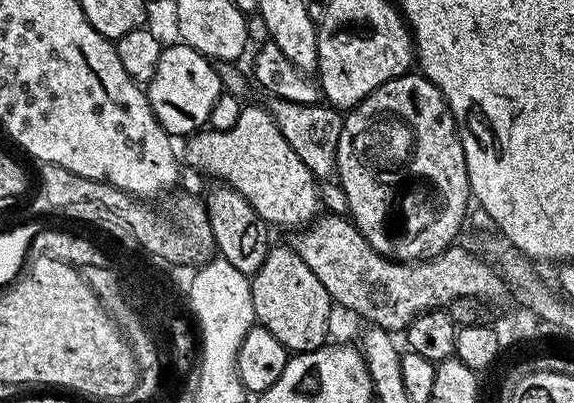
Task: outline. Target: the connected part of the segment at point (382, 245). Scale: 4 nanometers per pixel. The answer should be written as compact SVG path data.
M411 70L402 76L392 78L384 82L384 86L376 86L368 98L364 98L355 108L345 113L340 130L340 142L338 143L338 167L336 169L336 180L342 183L342 192L346 195L346 204L350 207L349 219L364 234L366 241L381 256L387 256L390 260L401 260L403 262L417 262L420 260L432 260L441 252L446 252L455 247L458 235L462 232L462 223L466 220L466 207L472 204L472 193L470 191L470 179L468 178L468 166L462 138L458 130L458 124L450 112L448 102L444 94L431 82L421 71Z

